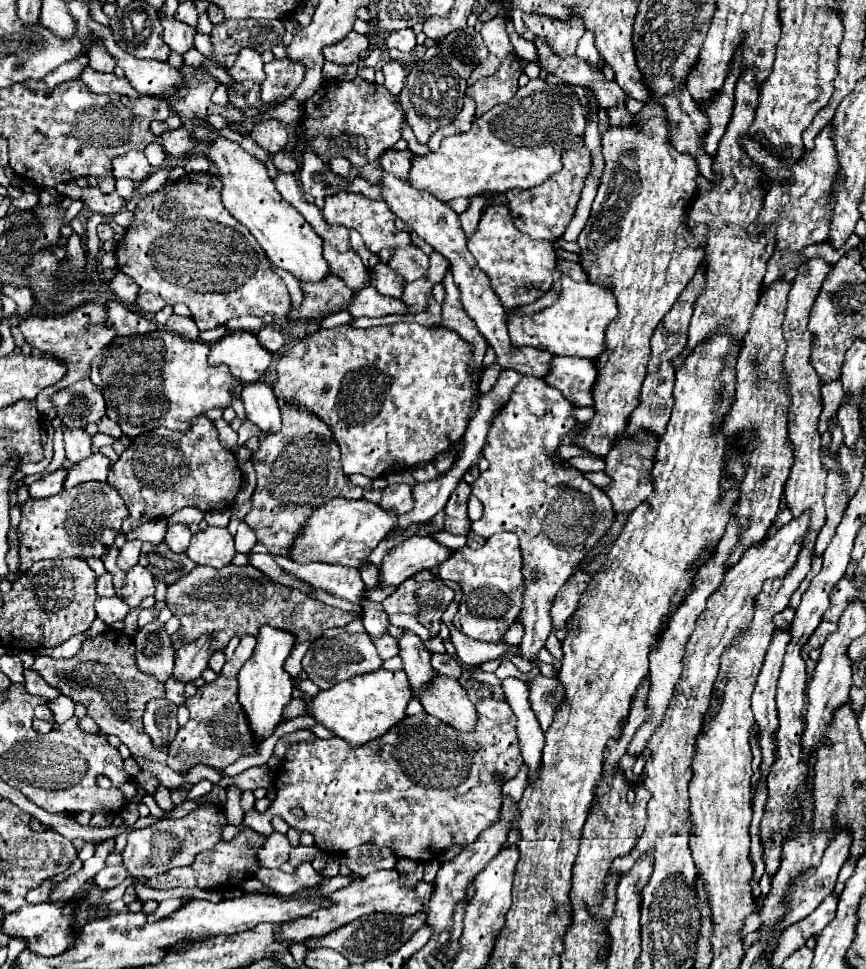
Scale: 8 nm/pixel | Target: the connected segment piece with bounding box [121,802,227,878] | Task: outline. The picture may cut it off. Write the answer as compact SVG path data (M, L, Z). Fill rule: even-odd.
M199 802L193 812L181 820L161 820L149 828L135 830L127 836L127 846L123 850L123 864L135 878L151 878L163 874L165 870L187 866L199 852L213 848L221 840L221 830L227 826L225 810L221 804Z

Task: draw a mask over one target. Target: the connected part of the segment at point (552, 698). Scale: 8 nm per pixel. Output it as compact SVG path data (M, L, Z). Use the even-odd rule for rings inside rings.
M535 676L527 680L527 684L529 684L531 710L535 712L541 730L545 732L549 728L557 702L561 702L561 686L557 686L555 678L545 678L545 676Z

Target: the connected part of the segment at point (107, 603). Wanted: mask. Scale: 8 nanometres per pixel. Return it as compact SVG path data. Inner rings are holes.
M97 596L95 612L105 624L113 624L113 622L123 620L127 616L129 606L125 606L125 602L121 602L121 598L117 598L117 596L113 596L113 598Z

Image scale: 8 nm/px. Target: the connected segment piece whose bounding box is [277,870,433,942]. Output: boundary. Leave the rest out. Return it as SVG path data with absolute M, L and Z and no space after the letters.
M397 870L371 872L363 878L353 880L349 886L329 894L329 900L331 900L329 908L315 910L315 912L307 914L305 918L297 918L293 922L283 924L283 928L277 932L277 940L279 942L305 942L309 938L339 930L341 926L345 926L345 924L349 924L349 922L353 922L365 914L373 914L373 912L389 912L389 914L401 914L401 916L425 912L431 892L433 892L433 884L427 884L427 882L419 882L417 888L413 888L413 890L401 888Z

